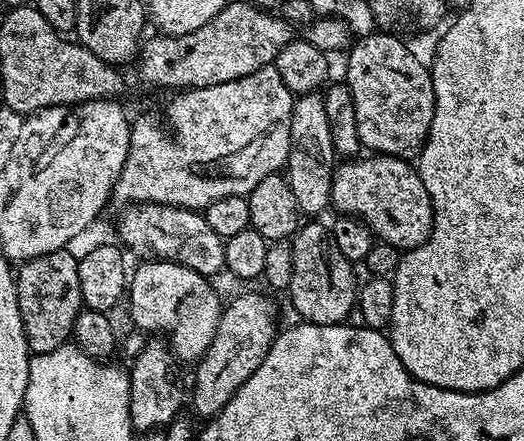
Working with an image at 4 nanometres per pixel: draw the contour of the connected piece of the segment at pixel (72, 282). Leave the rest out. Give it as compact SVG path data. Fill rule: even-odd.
M63 250L32 258L17 269L18 301L31 353L51 352L73 337L76 318L84 311L78 261L77 255Z

